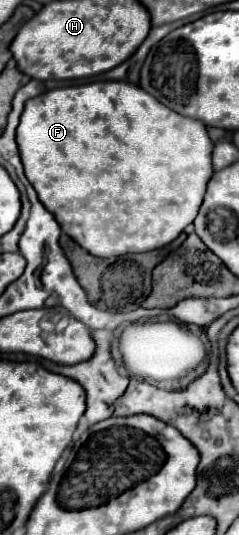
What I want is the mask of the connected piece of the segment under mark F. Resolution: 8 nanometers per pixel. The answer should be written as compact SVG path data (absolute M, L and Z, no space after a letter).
M117 81L85 83L79 87L53 89L39 97L29 99L25 103L21 123L17 127L17 145L19 145L21 161L25 167L25 175L27 175L29 183L35 187L39 201L45 205L45 209L49 209L49 213L53 213L53 217L57 219L57 223L61 225L61 229L65 233L89 233L89 235L69 235L69 237L95 257L117 257L117 255L127 255L127 253L145 253L145 251L153 251L153 249L161 249L161 247L169 245L197 217L201 201L205 197L207 183L213 175L213 165L211 165L213 141L207 135L207 127L201 121L193 121L193 119L181 117L179 113L173 113L169 107L161 105L155 97L149 97L149 93L145 93L139 85L133 85L133 83L117 83Z

